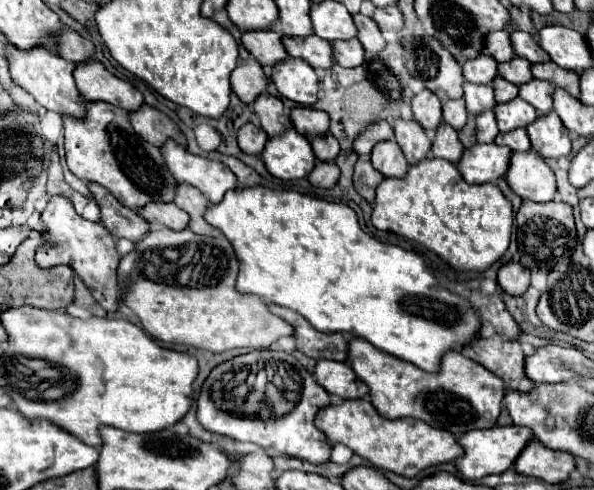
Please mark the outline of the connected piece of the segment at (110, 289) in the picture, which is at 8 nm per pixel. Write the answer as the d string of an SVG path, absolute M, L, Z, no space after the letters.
M53 195L47 203L47 207L41 213L41 221L47 227L41 231L43 235L43 247L39 247L35 261L39 267L55 267L55 265L69 265L81 281L89 287L95 301L107 309L115 311L117 301L121 297L121 287L117 283L117 265L119 265L119 253L115 251L113 235L101 225L83 219L77 215L73 203L63 195Z

